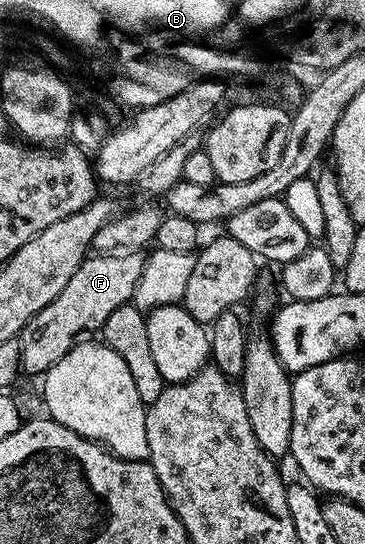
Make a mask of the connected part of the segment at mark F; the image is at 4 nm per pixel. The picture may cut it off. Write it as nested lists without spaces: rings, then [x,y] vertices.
[[[141,251],[87,257],[62,292],[35,314],[19,333],[22,370],[43,375],[69,352],[74,345],[74,336],[88,330],[99,331],[116,308],[127,305],[133,299],[145,259]]]

